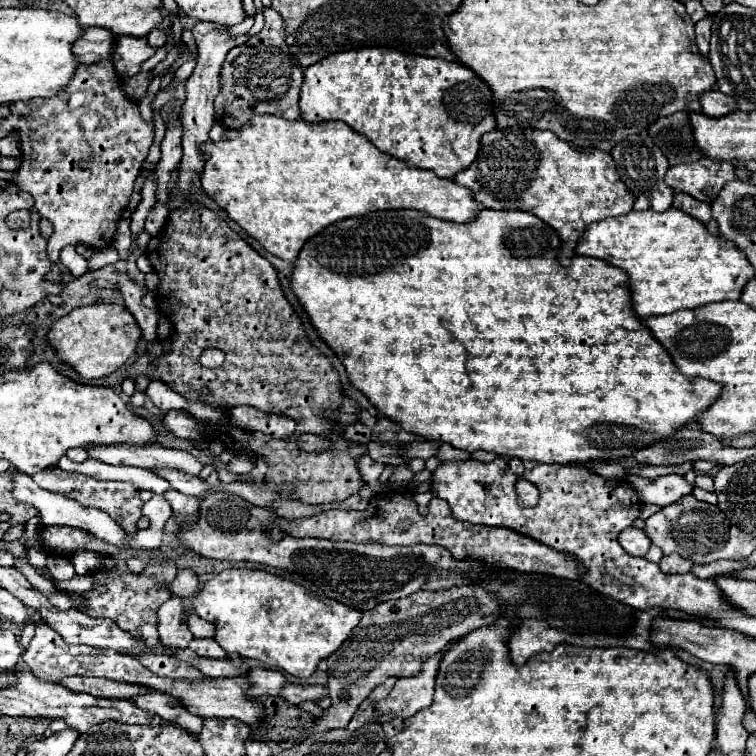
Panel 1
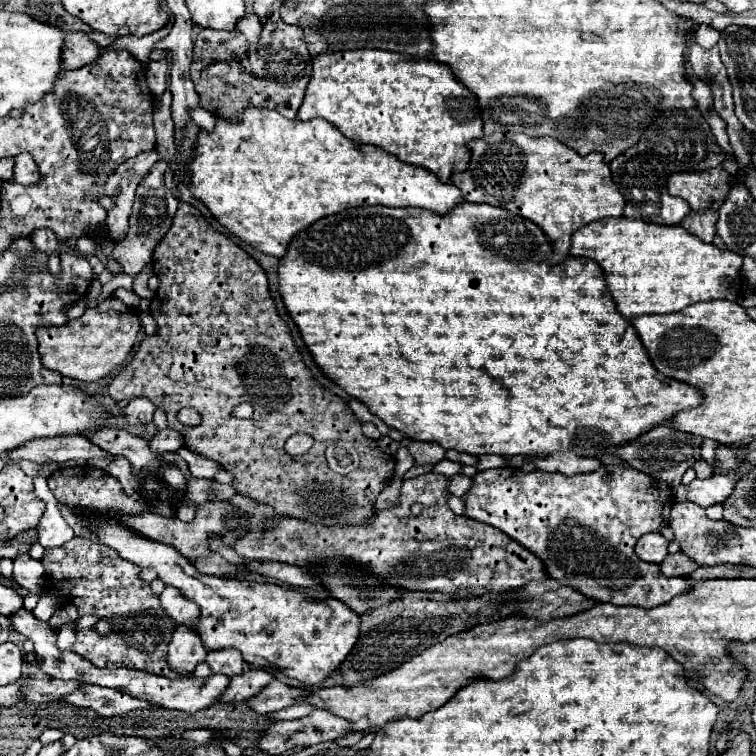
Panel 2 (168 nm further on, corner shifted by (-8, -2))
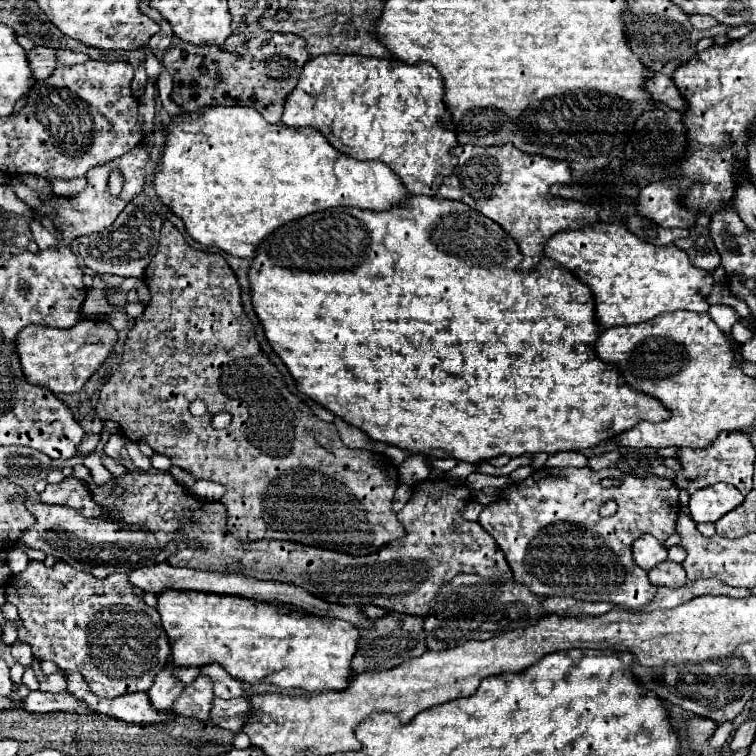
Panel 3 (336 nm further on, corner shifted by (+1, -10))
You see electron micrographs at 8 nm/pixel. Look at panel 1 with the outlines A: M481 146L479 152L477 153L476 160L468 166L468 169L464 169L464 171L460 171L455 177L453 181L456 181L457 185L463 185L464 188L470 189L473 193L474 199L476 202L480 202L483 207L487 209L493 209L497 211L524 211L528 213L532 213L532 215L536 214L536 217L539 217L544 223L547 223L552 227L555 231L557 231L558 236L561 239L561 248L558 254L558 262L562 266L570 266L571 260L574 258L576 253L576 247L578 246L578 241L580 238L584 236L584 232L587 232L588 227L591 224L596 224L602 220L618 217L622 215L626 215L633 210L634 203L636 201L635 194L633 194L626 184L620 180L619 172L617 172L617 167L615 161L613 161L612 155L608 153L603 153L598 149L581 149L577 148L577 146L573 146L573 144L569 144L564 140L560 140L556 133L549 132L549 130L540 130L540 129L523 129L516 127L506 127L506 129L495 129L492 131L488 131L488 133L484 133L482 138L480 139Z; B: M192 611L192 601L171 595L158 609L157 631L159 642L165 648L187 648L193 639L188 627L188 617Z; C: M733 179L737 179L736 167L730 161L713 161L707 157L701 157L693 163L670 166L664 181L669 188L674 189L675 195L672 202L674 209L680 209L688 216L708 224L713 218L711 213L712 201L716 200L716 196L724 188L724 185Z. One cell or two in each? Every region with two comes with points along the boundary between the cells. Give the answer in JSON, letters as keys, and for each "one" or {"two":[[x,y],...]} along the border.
{"A":"one","B":"one","C":{"two":[[675,192],[683,191],[710,204]]}}

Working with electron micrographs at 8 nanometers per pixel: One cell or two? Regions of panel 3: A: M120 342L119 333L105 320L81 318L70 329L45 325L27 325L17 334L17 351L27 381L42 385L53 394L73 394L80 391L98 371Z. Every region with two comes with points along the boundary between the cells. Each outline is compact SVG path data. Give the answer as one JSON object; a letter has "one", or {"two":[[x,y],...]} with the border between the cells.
{"A":"one"}

